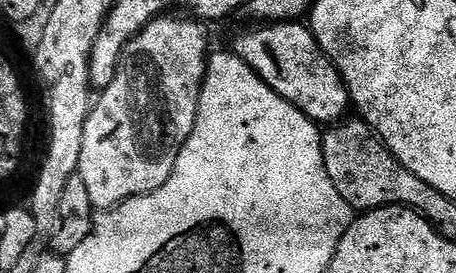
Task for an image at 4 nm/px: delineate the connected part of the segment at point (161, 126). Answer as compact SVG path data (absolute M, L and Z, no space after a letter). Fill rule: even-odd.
M175 16L154 18L123 49L123 58L119 61L113 84L101 91L91 113L87 115L77 176L85 180L85 188L89 188L89 200L96 211L113 210L131 198L161 189L177 164L177 156L185 140L189 140L193 132L199 93L203 87L203 77L207 75L208 27L191 16L171 17Z

